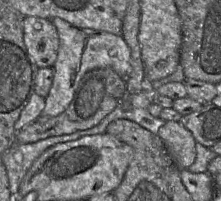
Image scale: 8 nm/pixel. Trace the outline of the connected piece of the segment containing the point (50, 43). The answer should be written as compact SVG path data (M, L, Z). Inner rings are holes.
M24 17L23 33L32 61L39 68L52 68L59 49L59 35L53 23L40 17Z

